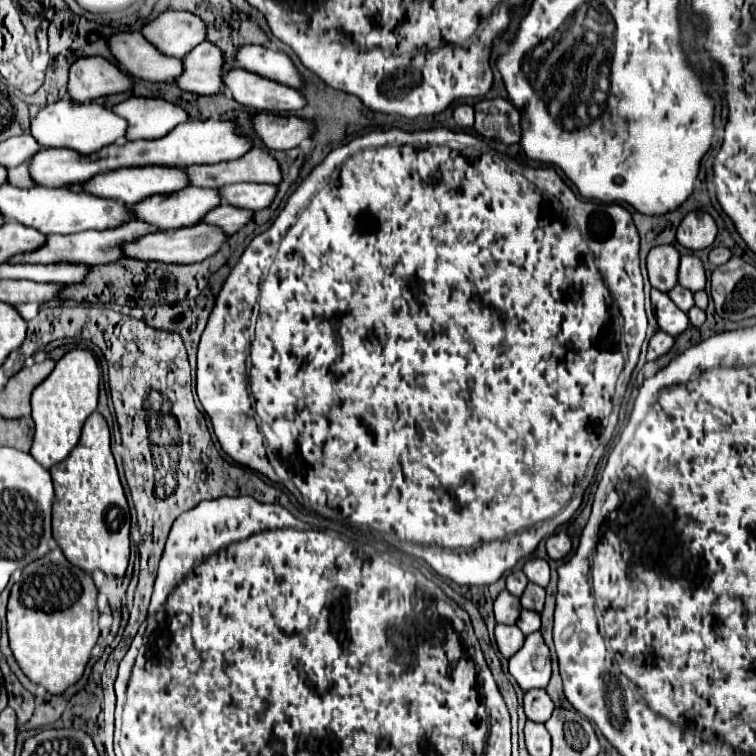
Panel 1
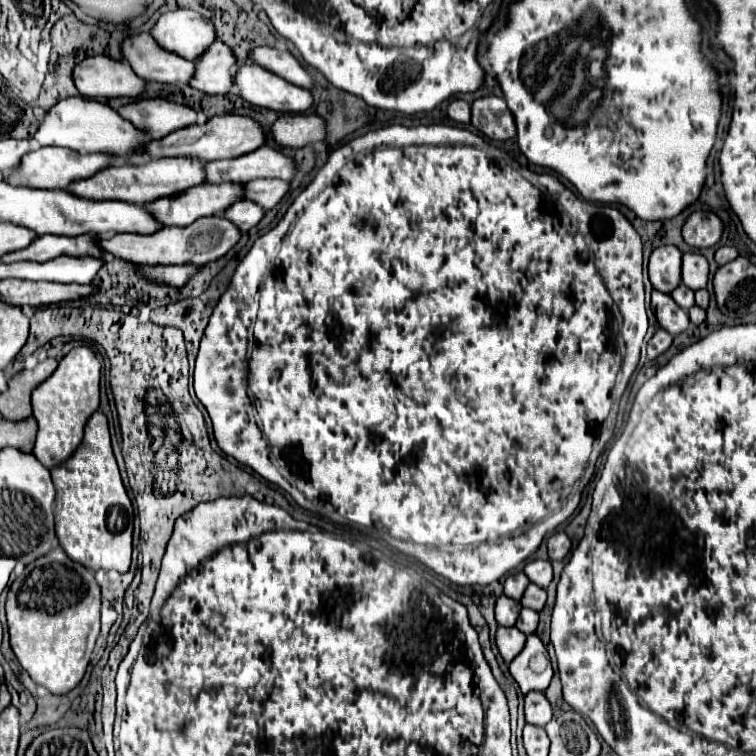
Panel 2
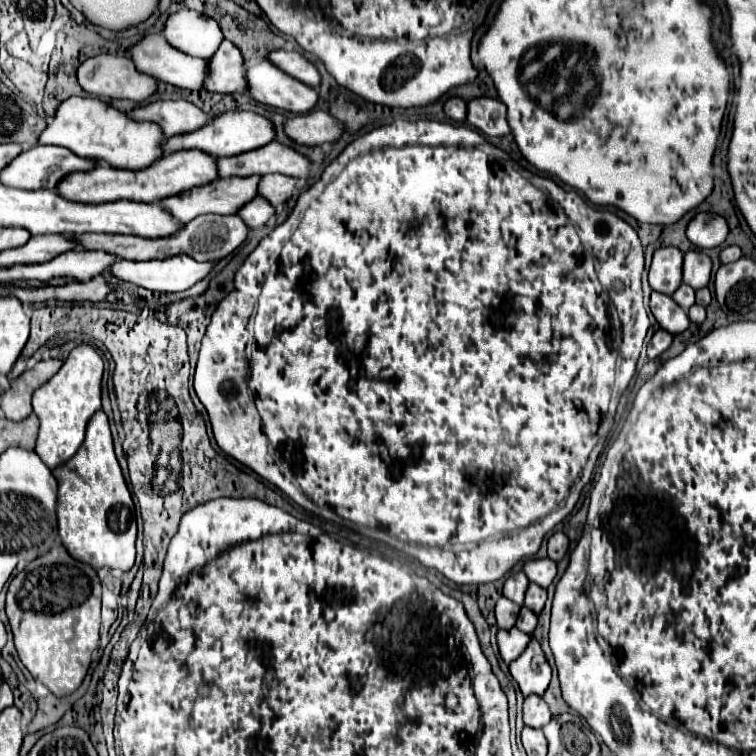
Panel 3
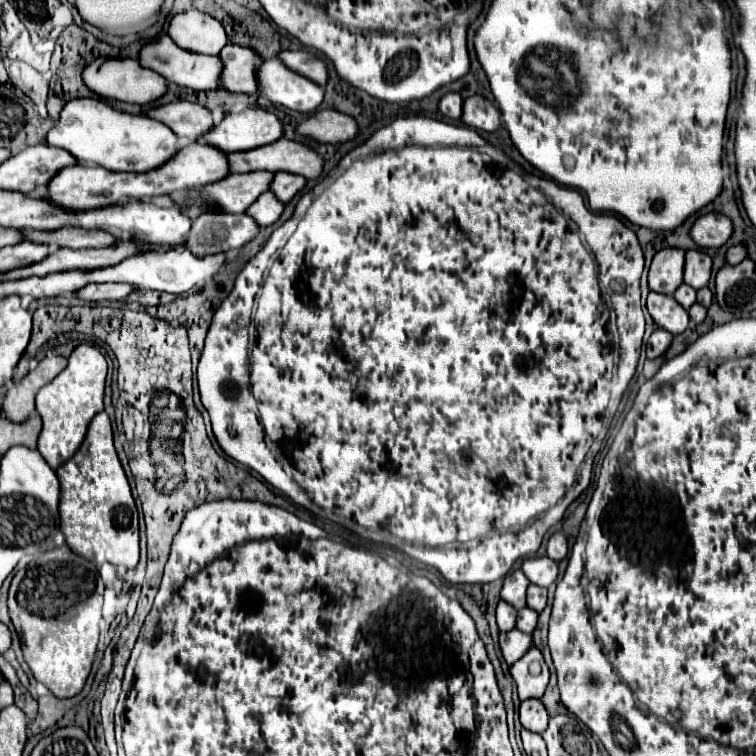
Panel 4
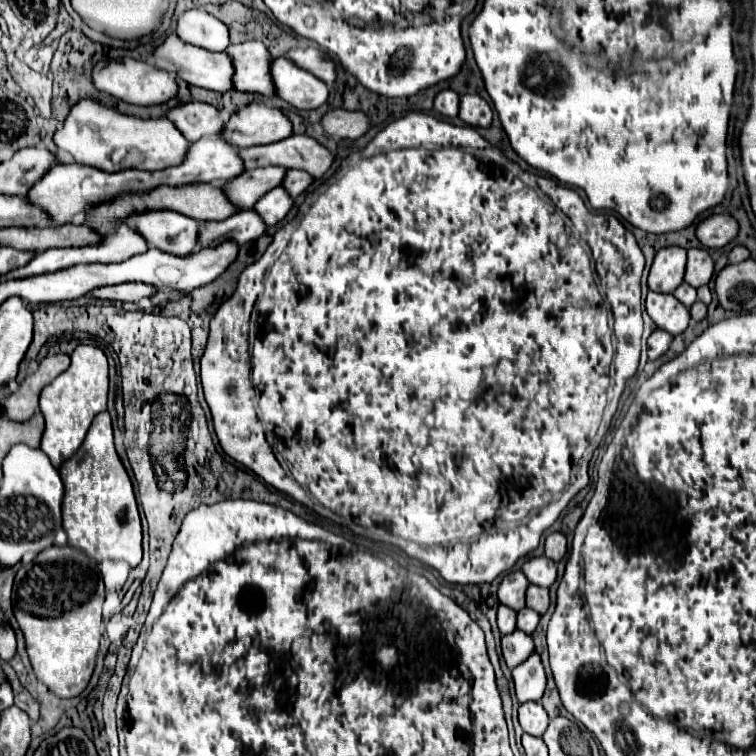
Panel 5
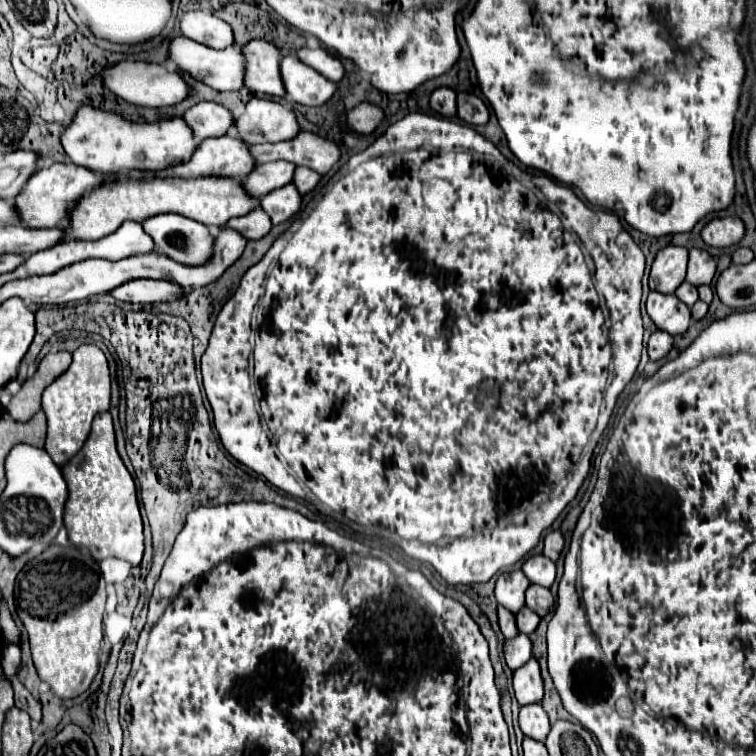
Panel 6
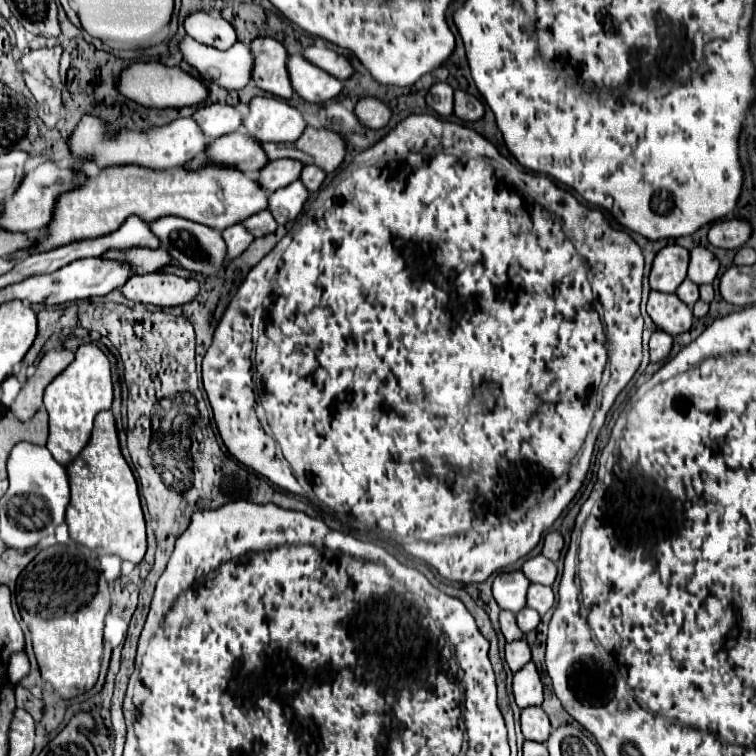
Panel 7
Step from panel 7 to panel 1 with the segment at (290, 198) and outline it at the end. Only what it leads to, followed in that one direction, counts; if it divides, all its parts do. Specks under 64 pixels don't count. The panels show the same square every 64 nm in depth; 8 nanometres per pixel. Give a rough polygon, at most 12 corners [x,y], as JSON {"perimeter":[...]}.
{"perimeter":[[222,204],[202,222],[224,228],[226,234],[242,230],[254,212]]}

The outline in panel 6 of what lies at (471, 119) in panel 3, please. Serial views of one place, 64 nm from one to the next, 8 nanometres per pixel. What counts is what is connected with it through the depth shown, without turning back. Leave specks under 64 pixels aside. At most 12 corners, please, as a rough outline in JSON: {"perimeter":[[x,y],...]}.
{"perimeter":[[458,92],[458,118],[486,124],[488,108],[478,96]]}

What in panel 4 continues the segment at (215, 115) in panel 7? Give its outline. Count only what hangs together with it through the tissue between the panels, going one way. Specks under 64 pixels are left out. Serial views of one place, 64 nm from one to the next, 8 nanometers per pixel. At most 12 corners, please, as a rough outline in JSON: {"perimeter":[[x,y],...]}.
{"perimeter":[[194,102],[154,108],[150,118],[164,122],[182,144],[214,128],[208,108]]}

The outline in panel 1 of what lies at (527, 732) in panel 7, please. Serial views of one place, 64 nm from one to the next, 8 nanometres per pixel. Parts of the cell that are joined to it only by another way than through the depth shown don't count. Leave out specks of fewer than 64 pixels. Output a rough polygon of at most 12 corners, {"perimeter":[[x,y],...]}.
{"perimeter":[[546,690],[524,694],[528,720],[544,724],[554,704]]}

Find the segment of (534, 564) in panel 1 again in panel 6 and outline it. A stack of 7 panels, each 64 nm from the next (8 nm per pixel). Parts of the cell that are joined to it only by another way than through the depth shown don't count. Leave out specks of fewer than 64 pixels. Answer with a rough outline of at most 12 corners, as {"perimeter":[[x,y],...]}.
{"perimeter":[[532,556],[522,572],[532,584],[550,588],[556,566],[546,556]]}

